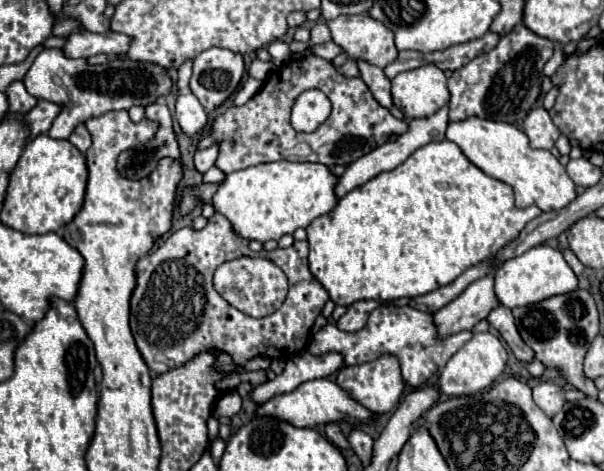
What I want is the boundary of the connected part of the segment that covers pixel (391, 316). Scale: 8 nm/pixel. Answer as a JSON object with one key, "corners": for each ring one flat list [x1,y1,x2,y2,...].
{"corners":[[382,305,370,313,370,319,364,325,364,329,360,329,356,333,348,333,348,331,338,329,336,323,328,323,326,327,322,327,320,331,316,331,310,337,306,349,310,355,324,355,328,351,340,351,344,355,346,365,366,363,366,361,380,357,382,353,394,353,400,359,402,377,406,381,406,390,410,390,416,389,422,383,426,383,428,379,432,379,446,365,446,361,466,341,470,341,470,337,472,337,472,331,460,331,460,333,440,341,436,335,436,327,432,323,430,313,422,313,422,311,412,309,408,305,404,305,404,307]]}

